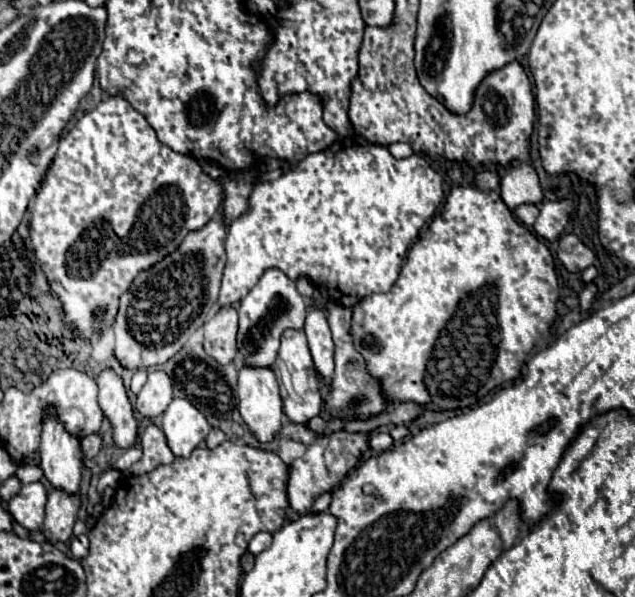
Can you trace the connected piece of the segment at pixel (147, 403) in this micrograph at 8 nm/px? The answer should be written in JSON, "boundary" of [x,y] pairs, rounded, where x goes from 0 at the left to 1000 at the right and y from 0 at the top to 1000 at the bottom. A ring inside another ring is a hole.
{"boundary":[[[235,621],[235,635],[216,662],[216,688],[235,702],[254,695],[272,668],[272,645],[260,621]]]}

